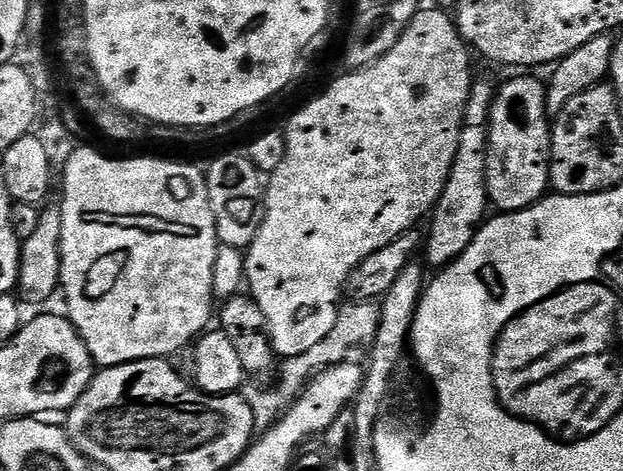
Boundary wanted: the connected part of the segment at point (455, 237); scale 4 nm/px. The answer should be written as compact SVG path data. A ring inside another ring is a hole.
M474 80L469 86L469 98L465 104L465 121L461 125L461 130L459 131L459 147L455 151L455 163L451 167L451 175L447 179L447 183L443 187L443 191L439 195L437 204L433 206L431 210L431 216L428 218L429 221L429 233L427 229L427 236L423 241L423 254L425 253L424 260L428 262L430 266L437 265L436 267L444 267L451 264L456 257L463 255L463 251L467 251L467 247L471 247L471 243L475 239L475 235L479 230L481 230L482 225L485 224L487 220L487 212L485 213L485 208L490 208L491 202L489 200L489 192L487 191L487 151L489 150L489 112L493 106L493 94L495 92L495 85L492 85L489 81L477 81Z

